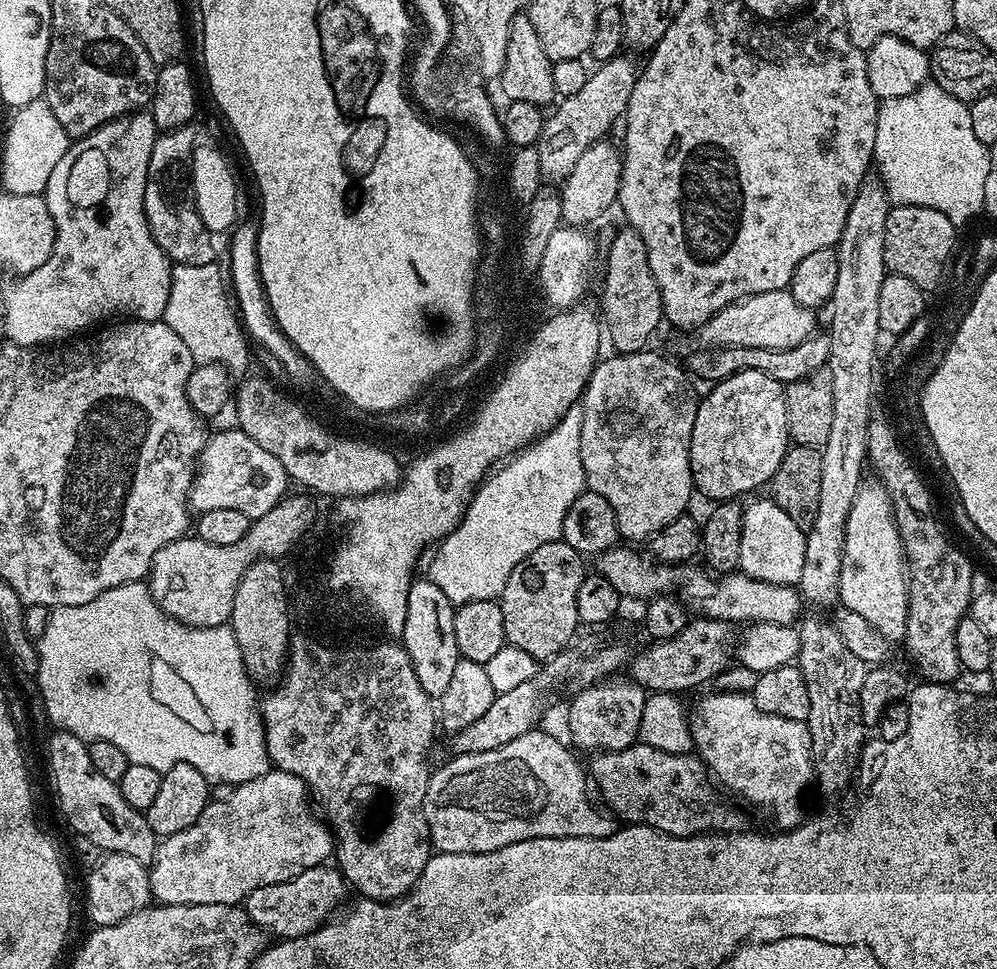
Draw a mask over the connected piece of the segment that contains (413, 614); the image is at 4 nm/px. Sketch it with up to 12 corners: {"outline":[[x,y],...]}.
{"outline":[[413,579],[402,643],[422,690],[446,694],[462,659],[456,608]]}

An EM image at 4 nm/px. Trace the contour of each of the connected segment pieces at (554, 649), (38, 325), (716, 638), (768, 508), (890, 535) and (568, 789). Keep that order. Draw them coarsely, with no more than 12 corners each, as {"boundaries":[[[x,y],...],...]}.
{"boundaries":[[[558,539],[522,558],[498,597],[506,641],[561,655],[585,557]],[[141,110],[69,143],[42,189],[52,257],[4,332],[52,346],[163,317],[174,265],[144,209]],[[689,619],[630,661],[649,693],[685,694],[734,660],[733,625]],[[770,498],[743,509],[739,571],[796,586],[806,533]],[[861,483],[846,518],[843,607],[903,641],[908,569],[892,499]],[[522,734],[429,775],[436,852],[602,838],[585,765]]]}

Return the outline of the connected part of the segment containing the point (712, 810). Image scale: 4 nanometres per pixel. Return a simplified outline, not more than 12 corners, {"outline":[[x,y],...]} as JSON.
{"outline":[[596,752],[591,783],[621,821],[668,836],[734,832],[695,754]]}

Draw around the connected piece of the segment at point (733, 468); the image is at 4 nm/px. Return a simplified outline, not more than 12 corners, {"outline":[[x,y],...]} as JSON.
{"outline":[[717,380],[696,405],[690,470],[719,502],[771,481],[790,441],[785,385]]}

